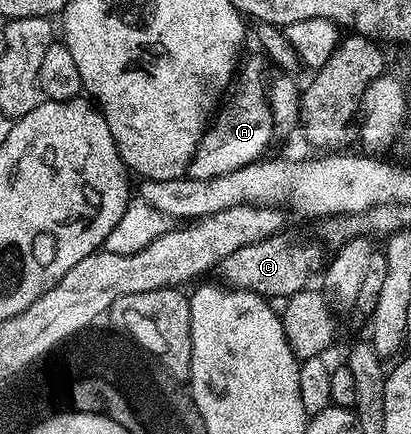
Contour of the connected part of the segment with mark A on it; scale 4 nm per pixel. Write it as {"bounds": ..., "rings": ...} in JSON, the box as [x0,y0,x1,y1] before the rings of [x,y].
{"bounds":[189,61,275,179],"rings":[[[250,61],[245,65],[246,62],[241,66],[232,88],[225,94],[224,104],[217,110],[212,124],[200,139],[190,164],[189,176],[216,179],[220,175],[228,175],[228,171],[236,171],[267,156],[266,148],[275,140],[267,97],[268,77],[262,74],[260,62]]]}

